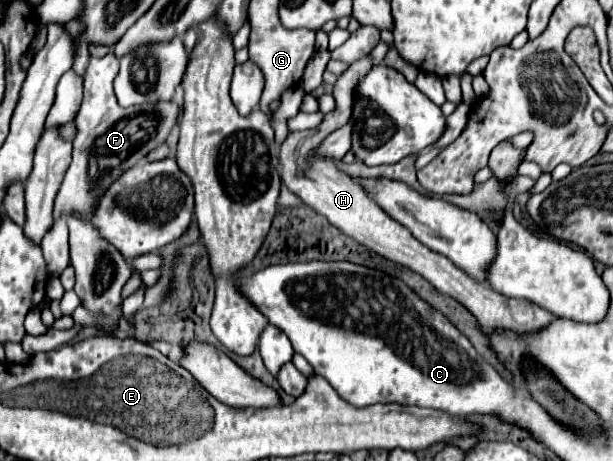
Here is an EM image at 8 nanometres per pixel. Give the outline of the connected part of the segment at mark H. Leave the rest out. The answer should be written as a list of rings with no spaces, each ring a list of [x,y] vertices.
[[[371,53],[355,63],[351,63],[347,67],[347,71],[343,75],[337,77],[335,85],[333,85],[333,97],[335,97],[335,111],[323,115],[323,121],[319,127],[315,129],[307,129],[307,131],[295,131],[289,133],[285,143],[281,145],[281,163],[283,163],[283,183],[305,203],[309,205],[313,211],[325,215],[337,229],[341,229],[345,235],[349,235],[351,239],[355,239],[357,243],[365,245],[367,249],[379,253],[381,257],[395,261],[403,267],[409,267],[411,271],[423,275],[437,291],[457,299],[461,305],[465,305],[475,317],[477,321],[491,331],[513,331],[519,335],[527,335],[533,331],[539,331],[543,327],[547,327],[551,321],[555,321],[557,317],[553,313],[547,313],[545,309],[541,309],[535,303],[527,303],[523,299],[511,299],[511,297],[503,297],[501,293],[495,293],[495,289],[475,281],[473,277],[469,277],[463,269],[459,269],[457,265],[453,265],[451,261],[447,261],[447,257],[427,249],[419,239],[415,239],[407,227],[399,225],[395,219],[391,219],[363,189],[361,183],[357,183],[355,179],[351,179],[349,175],[345,175],[343,171],[337,169],[337,165],[333,161],[327,159],[315,159],[315,161],[307,161],[311,149],[315,149],[331,131],[343,127],[349,119],[351,119],[351,105],[353,105],[353,91],[355,91],[355,83],[371,69],[373,65],[373,57]]]

